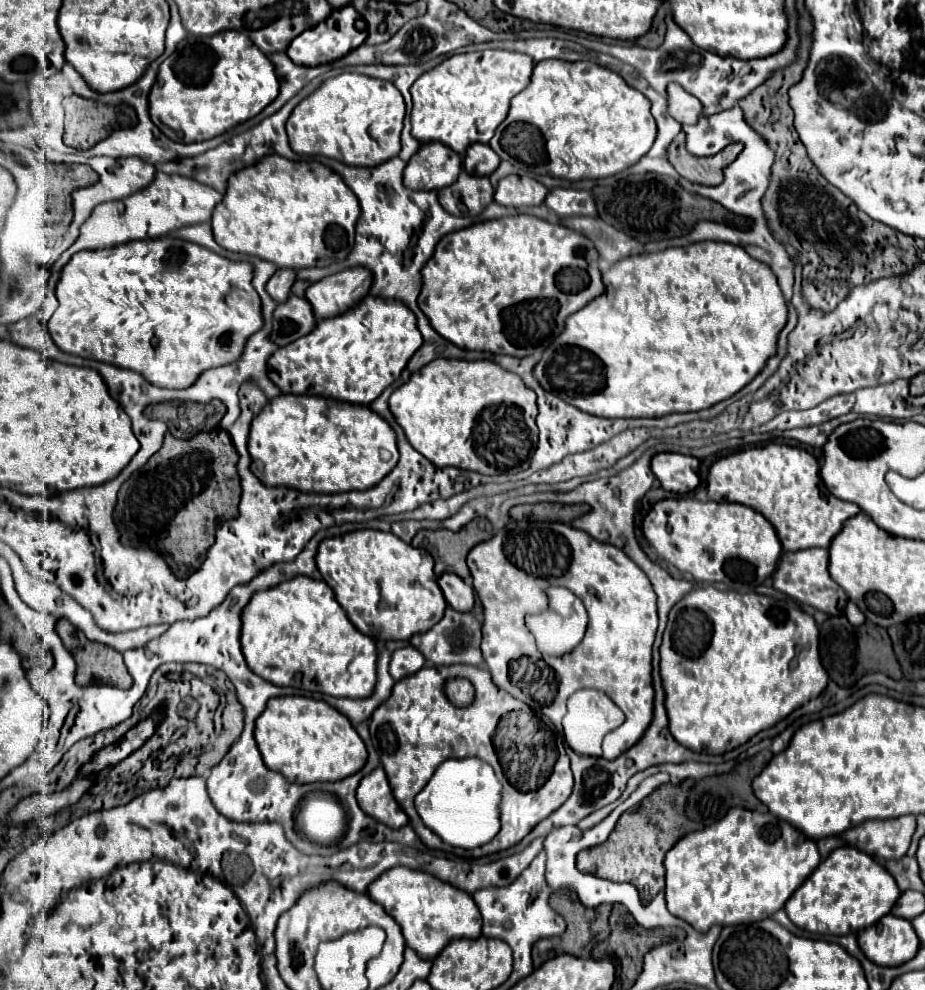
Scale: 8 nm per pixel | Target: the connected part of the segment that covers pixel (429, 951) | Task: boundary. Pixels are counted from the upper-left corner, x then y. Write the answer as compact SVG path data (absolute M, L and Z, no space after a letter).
M406 867L388 869L370 885L368 897L372 897L372 901L382 905L384 911L394 917L402 929L406 945L418 951L420 957L434 959L456 937L474 939L482 935L482 917L472 895L438 877L432 877L430 873Z

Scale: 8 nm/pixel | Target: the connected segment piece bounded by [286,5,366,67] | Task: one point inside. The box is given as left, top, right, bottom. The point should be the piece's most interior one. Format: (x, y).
(344, 31)

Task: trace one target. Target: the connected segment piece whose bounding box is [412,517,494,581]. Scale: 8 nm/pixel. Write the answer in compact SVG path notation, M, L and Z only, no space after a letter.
M476 517L466 527L462 527L458 533L440 529L440 531L420 531L412 545L424 547L432 553L436 561L436 575L442 575L446 571L456 573L464 581L470 581L470 571L466 565L466 555L472 547L476 547L482 541L488 541L494 535L494 527L486 517Z

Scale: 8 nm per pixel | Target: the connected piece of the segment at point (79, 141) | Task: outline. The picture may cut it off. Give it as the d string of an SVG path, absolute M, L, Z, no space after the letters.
M78 95L64 99L64 113L64 143L74 149L90 149L114 131L132 127L136 123L136 113L130 111L126 105L98 105Z

